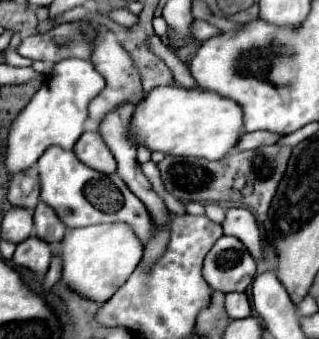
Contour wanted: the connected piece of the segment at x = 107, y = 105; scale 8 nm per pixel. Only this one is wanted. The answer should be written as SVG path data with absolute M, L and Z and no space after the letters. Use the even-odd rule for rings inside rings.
M104 30L100 36L98 36L98 46L94 46L91 62L96 70L102 74L106 80L106 88L92 100L88 106L88 120L86 122L85 129L97 129L100 123L100 118L110 112L112 108L116 108L118 104L126 102L126 100L132 100L134 98L134 104L142 100L144 92L142 92L142 86L140 86L140 78L138 78L138 70L134 70L134 62L130 58L130 54L126 54L126 50L116 42L114 34L110 30Z

